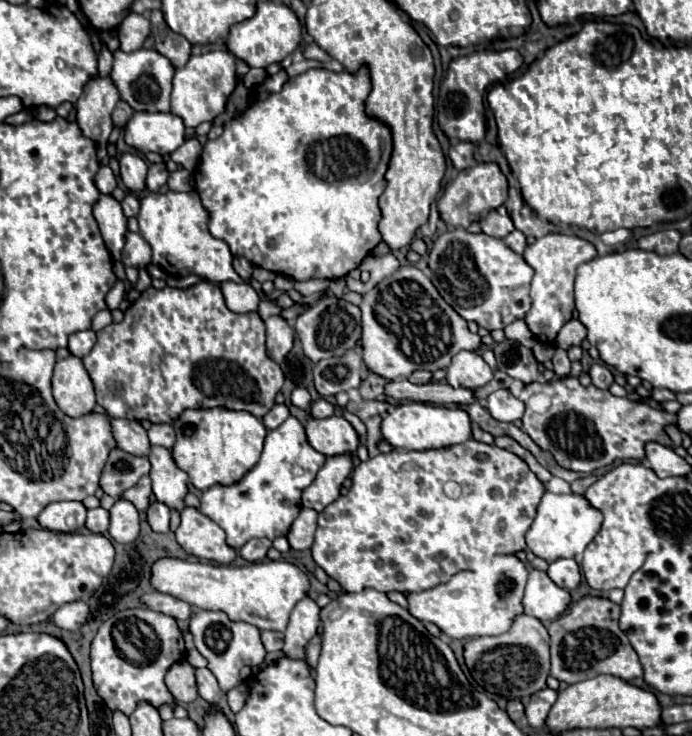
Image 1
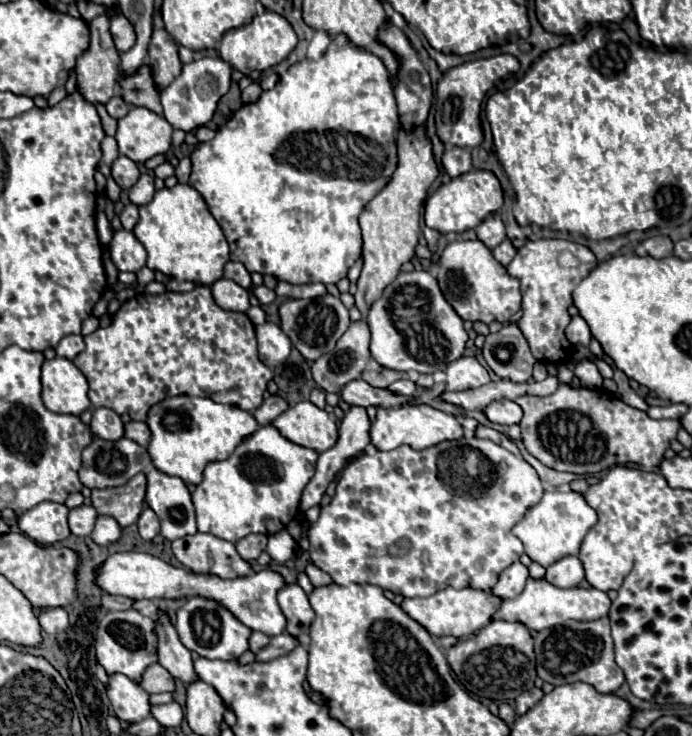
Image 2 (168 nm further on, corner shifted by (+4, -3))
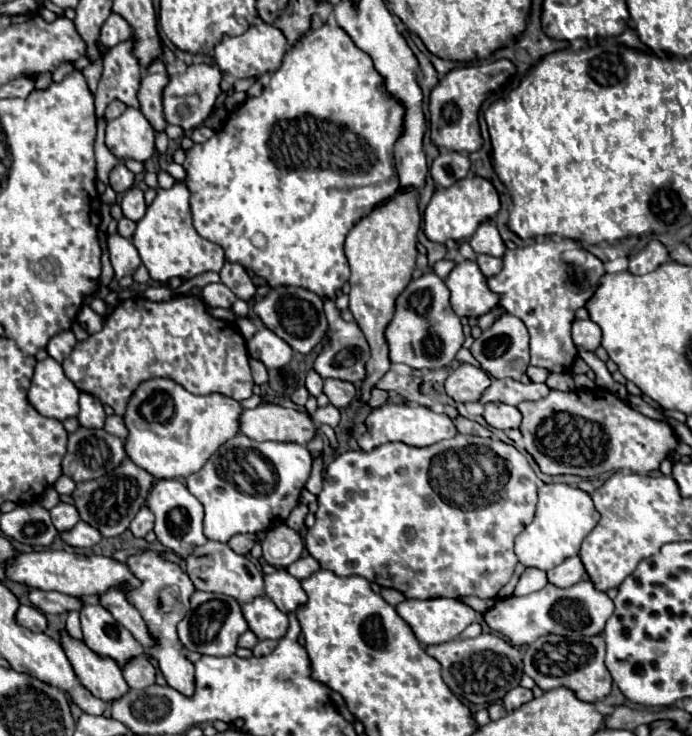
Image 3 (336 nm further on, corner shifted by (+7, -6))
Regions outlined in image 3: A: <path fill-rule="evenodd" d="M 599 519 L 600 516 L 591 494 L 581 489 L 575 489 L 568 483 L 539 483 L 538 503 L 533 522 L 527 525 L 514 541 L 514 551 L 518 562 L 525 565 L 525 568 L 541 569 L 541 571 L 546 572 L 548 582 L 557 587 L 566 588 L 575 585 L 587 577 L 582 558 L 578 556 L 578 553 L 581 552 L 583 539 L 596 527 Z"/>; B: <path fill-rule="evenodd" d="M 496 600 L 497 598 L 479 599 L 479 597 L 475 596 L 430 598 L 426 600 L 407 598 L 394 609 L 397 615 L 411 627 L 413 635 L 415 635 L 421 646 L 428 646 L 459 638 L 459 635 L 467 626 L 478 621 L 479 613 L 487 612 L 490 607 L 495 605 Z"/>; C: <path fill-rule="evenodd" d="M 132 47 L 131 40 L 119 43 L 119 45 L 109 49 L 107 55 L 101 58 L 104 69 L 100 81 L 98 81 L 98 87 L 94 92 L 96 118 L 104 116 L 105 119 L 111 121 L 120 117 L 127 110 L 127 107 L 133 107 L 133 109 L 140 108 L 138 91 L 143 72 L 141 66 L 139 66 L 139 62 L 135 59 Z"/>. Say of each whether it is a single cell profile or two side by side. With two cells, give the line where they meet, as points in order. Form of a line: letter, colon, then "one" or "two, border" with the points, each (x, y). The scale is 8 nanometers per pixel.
A: two, border (577, 556), (568, 556), (546, 572)
B: two, border (455, 599), (468, 604), (479, 612)
C: two, border (127, 106), (120, 100), (114, 99), (104, 109), (104, 115)

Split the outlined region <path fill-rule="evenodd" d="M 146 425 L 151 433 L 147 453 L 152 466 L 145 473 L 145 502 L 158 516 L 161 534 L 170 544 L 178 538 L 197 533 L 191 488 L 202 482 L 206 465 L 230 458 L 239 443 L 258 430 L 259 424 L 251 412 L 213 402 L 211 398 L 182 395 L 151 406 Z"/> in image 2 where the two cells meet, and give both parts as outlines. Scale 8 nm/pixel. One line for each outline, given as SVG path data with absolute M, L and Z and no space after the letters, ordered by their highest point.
M189 395L166 398L151 406L146 425L151 433L147 453L152 466L163 474L181 478L190 488L202 482L206 465L230 458L239 443L259 427L251 412L213 402L211 398Z
M153 466L145 475L145 502L158 516L166 542L170 544L178 538L197 533L190 486L181 478L163 474Z

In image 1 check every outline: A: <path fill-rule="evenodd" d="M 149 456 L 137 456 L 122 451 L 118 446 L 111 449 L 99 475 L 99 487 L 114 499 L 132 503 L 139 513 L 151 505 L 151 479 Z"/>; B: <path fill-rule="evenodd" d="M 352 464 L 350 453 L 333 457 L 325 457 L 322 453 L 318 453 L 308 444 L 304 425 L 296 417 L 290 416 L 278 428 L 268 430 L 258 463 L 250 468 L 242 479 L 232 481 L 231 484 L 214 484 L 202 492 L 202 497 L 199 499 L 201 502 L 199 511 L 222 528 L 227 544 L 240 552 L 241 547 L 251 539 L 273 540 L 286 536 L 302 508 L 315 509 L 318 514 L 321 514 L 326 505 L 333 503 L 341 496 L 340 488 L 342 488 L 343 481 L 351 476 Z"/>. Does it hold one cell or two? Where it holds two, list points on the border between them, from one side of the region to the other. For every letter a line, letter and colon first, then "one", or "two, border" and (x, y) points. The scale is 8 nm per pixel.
A: two, border (148, 475), (144, 474), (126, 488), (119, 497)
B: two, border (326, 457), (311, 483), (301, 493), (300, 504), (303, 507)

